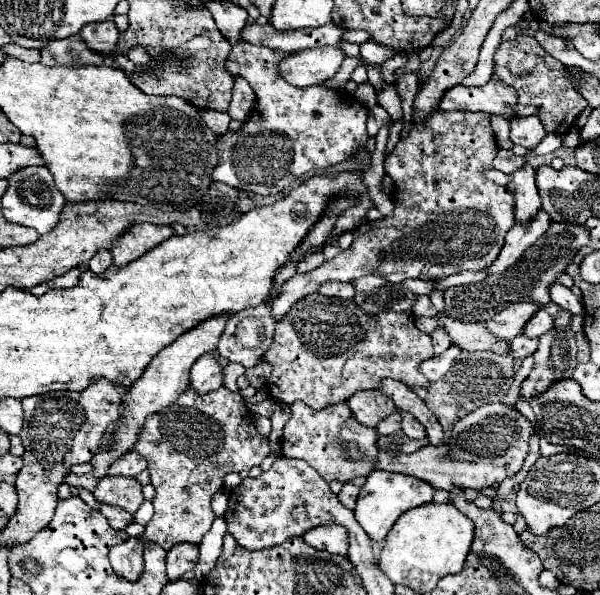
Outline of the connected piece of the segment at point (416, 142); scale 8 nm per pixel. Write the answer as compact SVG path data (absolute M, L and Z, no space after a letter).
M433 110L423 122L413 124L409 134L401 138L395 150L385 158L385 172L395 182L395 192L393 192L395 214L391 218L377 222L367 220L353 232L351 248L339 252L331 262L323 262L319 268L311 272L295 274L293 278L285 280L281 292L271 296L267 302L271 306L271 316L275 320L281 320L297 300L317 292L319 286L327 280L353 282L361 276L377 274L385 280L399 284L407 278L435 280L465 270L479 272L489 268L503 248L505 234L515 224L515 216L513 216L515 204L511 192L505 186L497 186L495 182L483 176L483 172L491 168L495 154L497 154L497 142L487 112Z

